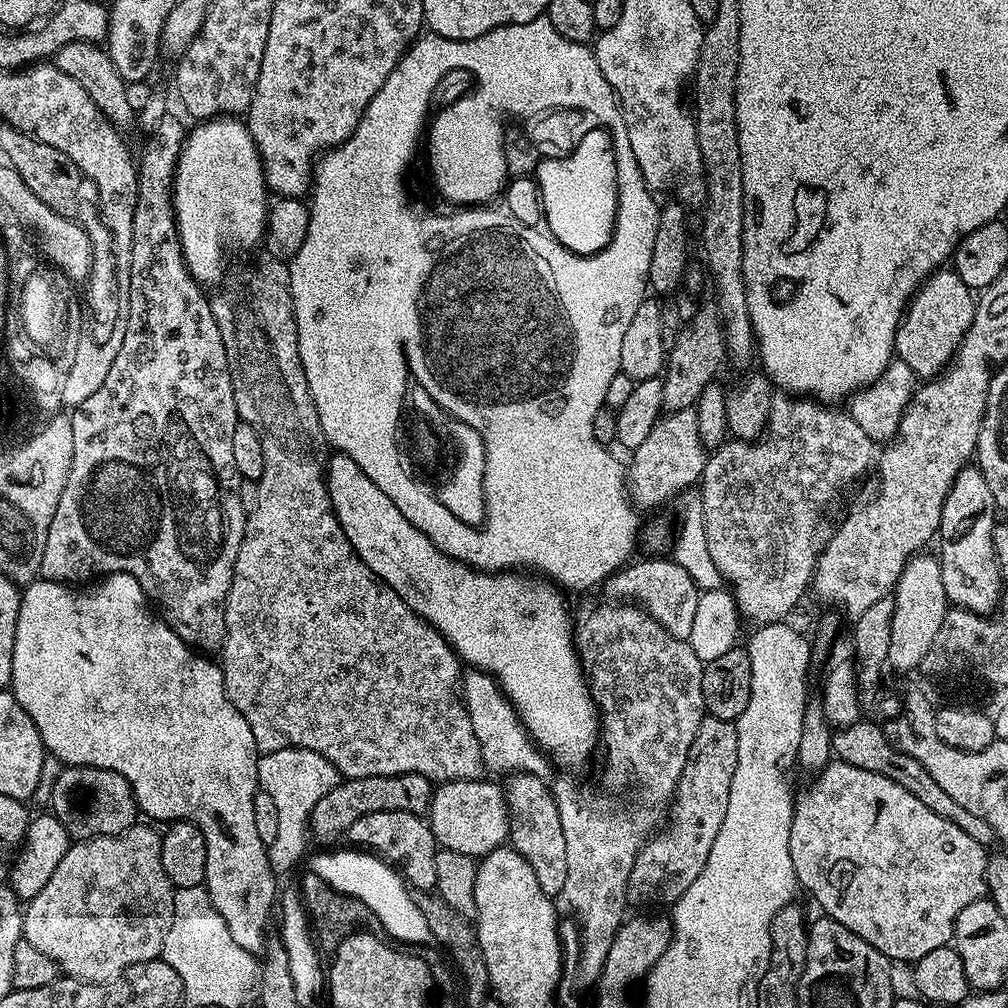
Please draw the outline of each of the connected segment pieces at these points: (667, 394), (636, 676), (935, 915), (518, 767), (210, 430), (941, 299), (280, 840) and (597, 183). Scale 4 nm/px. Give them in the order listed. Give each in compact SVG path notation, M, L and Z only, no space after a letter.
M712 306L698 309L689 320L687 317L678 334L678 342L667 349L662 379L658 384L658 400L663 411L677 412L695 408L699 395L717 379L716 371L725 360L724 324L720 321L719 311Z
M604 602L601 608L596 608L584 620L584 625L579 625L574 636L576 650L580 653L580 665L584 668L584 674L588 678L588 686L592 689L592 701L596 703L600 718L599 743L604 748L604 784L612 792L624 792L627 788L636 788L640 796L640 804L636 800L611 800L608 796L588 797L574 781L568 776L560 776L551 781L550 787L554 794L554 802L558 806L558 818L562 818L562 835L566 838L566 886L563 895L568 896L568 904L573 908L575 919L580 925L580 963L578 965L578 976L581 976L586 983L595 985L606 966L606 956L610 954L610 946L614 942L616 932L626 919L624 907L630 904L628 898L628 879L630 870L634 870L636 855L640 853L646 841L657 831L662 817L666 812L666 805L670 798L675 797L678 778L682 778L682 770L686 766L686 758L690 754L690 746L694 746L694 734L698 734L698 726L706 715L704 710L704 699L702 698L702 674L705 663L701 661L687 640L679 640L671 636L657 620L645 609L631 602Z
M833 759L821 772L815 773L813 780L816 781L801 796L799 793L795 797L792 809L790 862L794 862L797 885L803 891L805 888L816 899L817 906L821 908L819 911L823 915L829 916L831 920L842 922L842 926L846 926L846 930L850 930L854 934L858 934L858 938L870 942L870 946L874 946L874 950L878 950L893 962L899 962L899 960L915 962L926 958L926 954L930 954L930 950L949 947L954 940L958 914L962 914L962 910L966 910L966 906L970 906L970 902L985 899L984 871L989 857L985 845L974 842L974 838L970 838L970 834L966 834L966 830L954 826L954 822L934 814L934 810L930 810L925 804L918 802L918 798L914 798L914 794L910 794L910 790L906 790L906 786L898 786L898 782L894 782L882 774L874 774L874 770L862 770L858 766L850 766L846 762Z
M472 670L469 673L469 676L467 673L462 680L462 699L468 706L474 734L478 734L478 742L482 746L485 769L489 773L528 772L531 776L547 777L549 757L540 751L536 741L524 729L524 723L520 721L516 708L500 689L496 677L479 670Z
M164 116L156 124L156 136L150 137L145 142L144 149L138 152L137 202L134 206L134 218L130 221L132 252L130 248L130 255L127 257L130 262L130 298L125 338L102 386L99 386L90 398L86 398L84 402L71 409L74 458L70 462L70 474L66 478L62 498L58 498L58 510L54 510L54 522L50 522L50 534L46 534L46 550L42 550L40 576L45 580L72 586L77 582L91 581L101 574L114 572L130 574L140 583L144 595L154 605L160 619L168 623L170 630L174 630L178 638L182 638L201 653L216 654L224 647L226 634L224 607L234 574L234 562L238 558L238 550L244 537L246 515L239 498L241 479L234 466L234 453L230 443L238 417L234 402L234 386L226 358L226 346L222 342L222 330L218 330L218 322L212 313L212 301L207 295L204 297L205 289L192 277L184 261L180 236L176 232L176 212L172 208L172 183L176 177L176 163L181 150L184 149L185 139L186 127L184 128L183 122L176 116Z
M944 266L932 273L912 295L907 308L904 310L904 316L900 320L900 325L896 331L896 351L895 355L914 370L917 378L931 378L939 376L949 364L952 363L953 356L956 355L958 346L974 320L974 310L976 309L977 297L973 289L962 282L962 278L951 267Z
M291 747L263 753L258 762L256 779L259 787L270 794L270 798L274 798L278 809L278 834L274 842L267 845L267 849L273 872L283 874L290 871L300 859L305 859L304 847L310 841L310 821L314 806L318 806L318 800L339 784L342 777L333 764L322 758L322 754Z
M600 124L598 128L588 132L590 136L582 142L578 152L568 160L554 160L554 162L536 162L536 158L530 158L532 170L528 174L530 180L534 180L534 190L538 194L538 206L540 206L540 226L552 226L556 234L572 248L582 250L584 258L594 258L606 250L618 231L618 217L620 217L620 180L618 160L614 158L616 149L616 136L608 124Z

